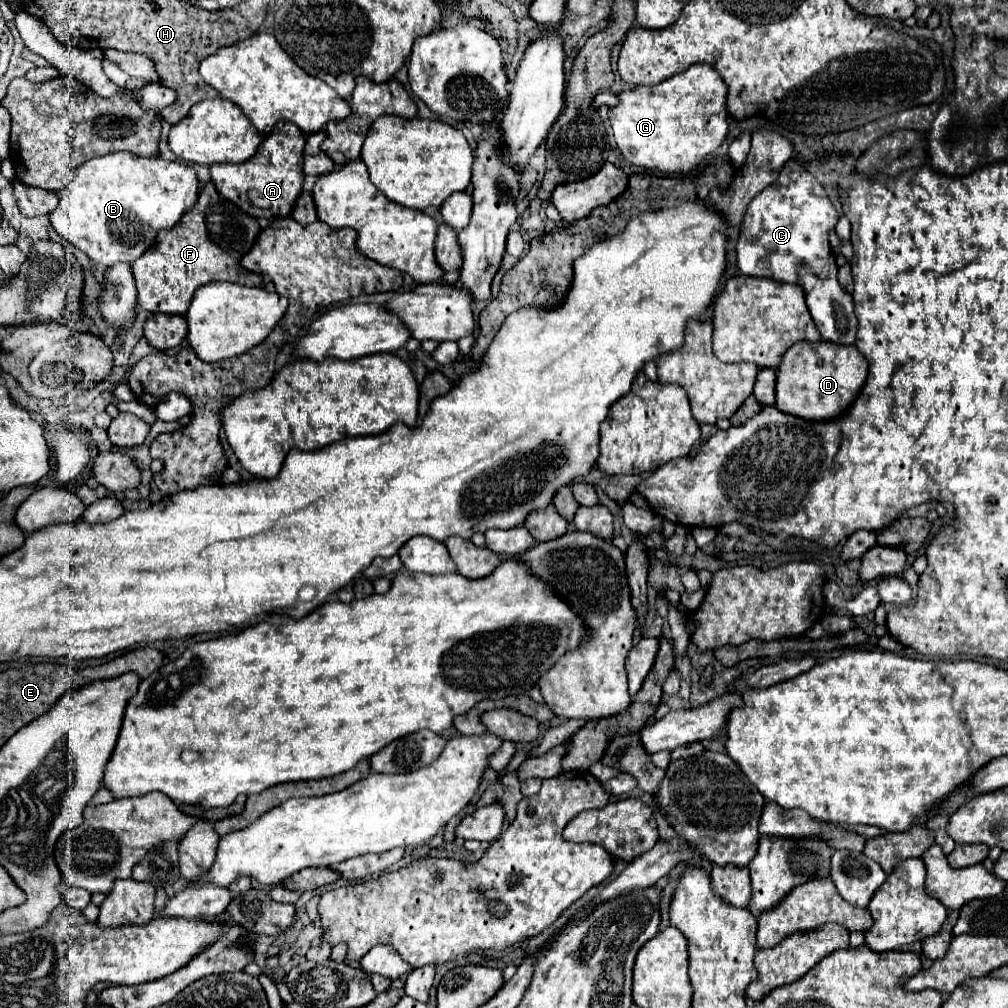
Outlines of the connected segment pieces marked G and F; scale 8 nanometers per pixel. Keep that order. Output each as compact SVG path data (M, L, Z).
M692 64L678 76L672 76L656 86L636 86L630 90L618 92L618 104L610 108L608 118L614 130L616 144L622 156L646 170L660 172L690 172L696 168L710 152L714 152L728 134L728 112L726 112L726 84L720 74L708 64Z
M208 182L202 190L200 196L196 200L196 204L184 212L184 216L180 218L180 222L168 230L160 230L156 236L156 242L150 250L146 250L134 264L134 276L136 276L136 286L138 286L138 306L148 310L148 312L166 312L166 314L186 314L190 300L196 292L196 288L208 284L208 282L236 282L236 284L244 284L244 286L260 286L262 284L262 276L248 272L242 268L240 258L244 256L244 252L248 248L244 248L244 242L252 242L252 238L258 238L258 232L262 230L258 220L252 218L250 214L242 212L236 206L230 206L234 202L222 198L214 184Z

